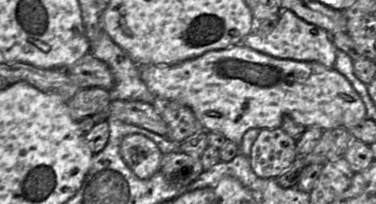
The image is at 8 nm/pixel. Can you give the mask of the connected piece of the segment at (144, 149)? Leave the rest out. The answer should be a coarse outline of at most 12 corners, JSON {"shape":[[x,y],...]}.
{"shape":[[142,134],[122,139],[120,153],[130,170],[148,179],[163,153]]}

